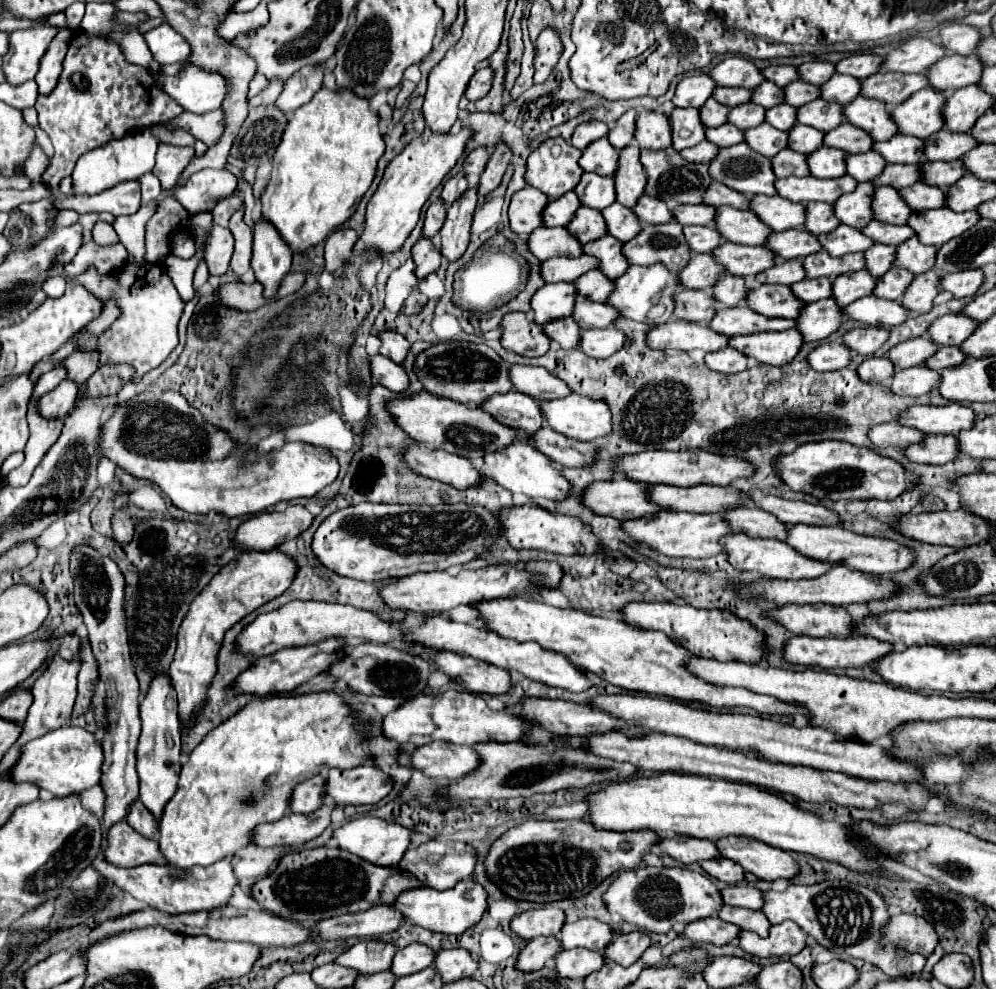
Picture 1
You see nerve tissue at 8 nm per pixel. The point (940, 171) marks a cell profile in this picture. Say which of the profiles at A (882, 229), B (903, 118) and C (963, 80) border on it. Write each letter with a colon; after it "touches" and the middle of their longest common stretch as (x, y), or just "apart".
A: apart
B: apart
C: apart

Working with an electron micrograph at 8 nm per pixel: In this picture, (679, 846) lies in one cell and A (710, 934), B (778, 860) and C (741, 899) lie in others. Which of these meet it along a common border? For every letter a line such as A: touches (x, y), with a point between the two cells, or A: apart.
A: apart
B: touches (718, 848)
C: apart

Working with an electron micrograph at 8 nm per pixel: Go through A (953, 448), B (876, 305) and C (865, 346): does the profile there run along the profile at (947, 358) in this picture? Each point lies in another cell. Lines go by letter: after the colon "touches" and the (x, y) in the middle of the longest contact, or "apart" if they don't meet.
A: apart
B: apart
C: apart

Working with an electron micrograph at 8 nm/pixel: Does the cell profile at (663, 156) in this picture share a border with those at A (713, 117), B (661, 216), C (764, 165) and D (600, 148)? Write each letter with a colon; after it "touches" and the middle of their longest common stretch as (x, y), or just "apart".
A: apart
B: touches (659, 199)
C: touches (710, 173)
D: apart

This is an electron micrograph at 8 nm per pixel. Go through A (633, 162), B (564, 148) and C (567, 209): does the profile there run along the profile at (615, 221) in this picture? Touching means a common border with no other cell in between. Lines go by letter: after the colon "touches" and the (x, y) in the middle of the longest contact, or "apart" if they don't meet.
A: touches (623, 204)
B: apart
C: apart

